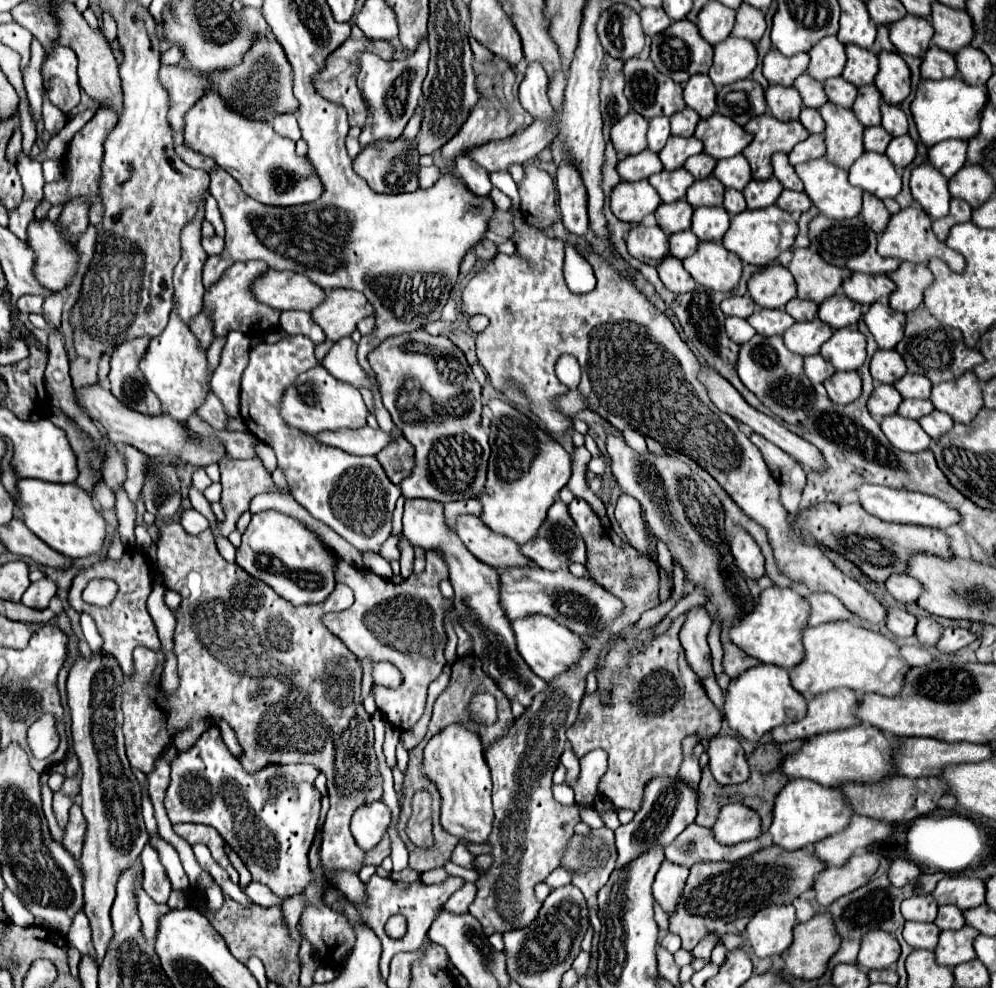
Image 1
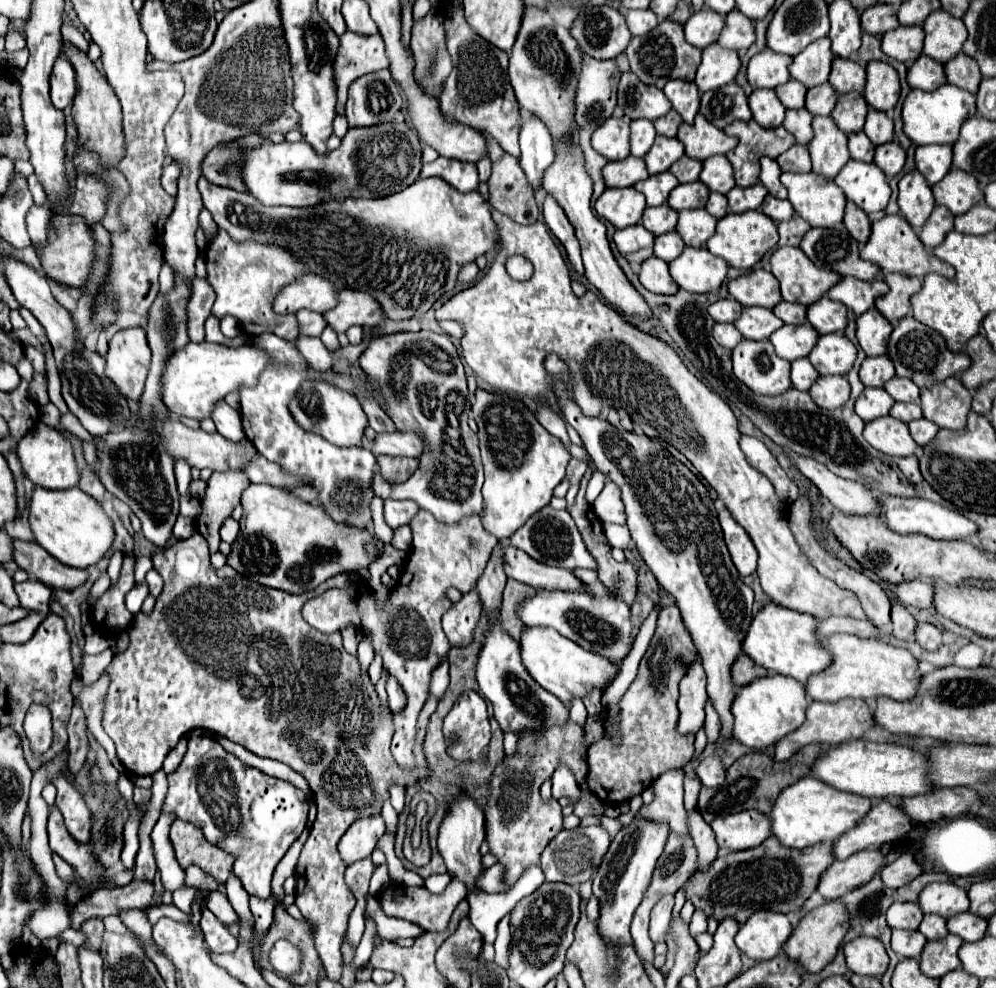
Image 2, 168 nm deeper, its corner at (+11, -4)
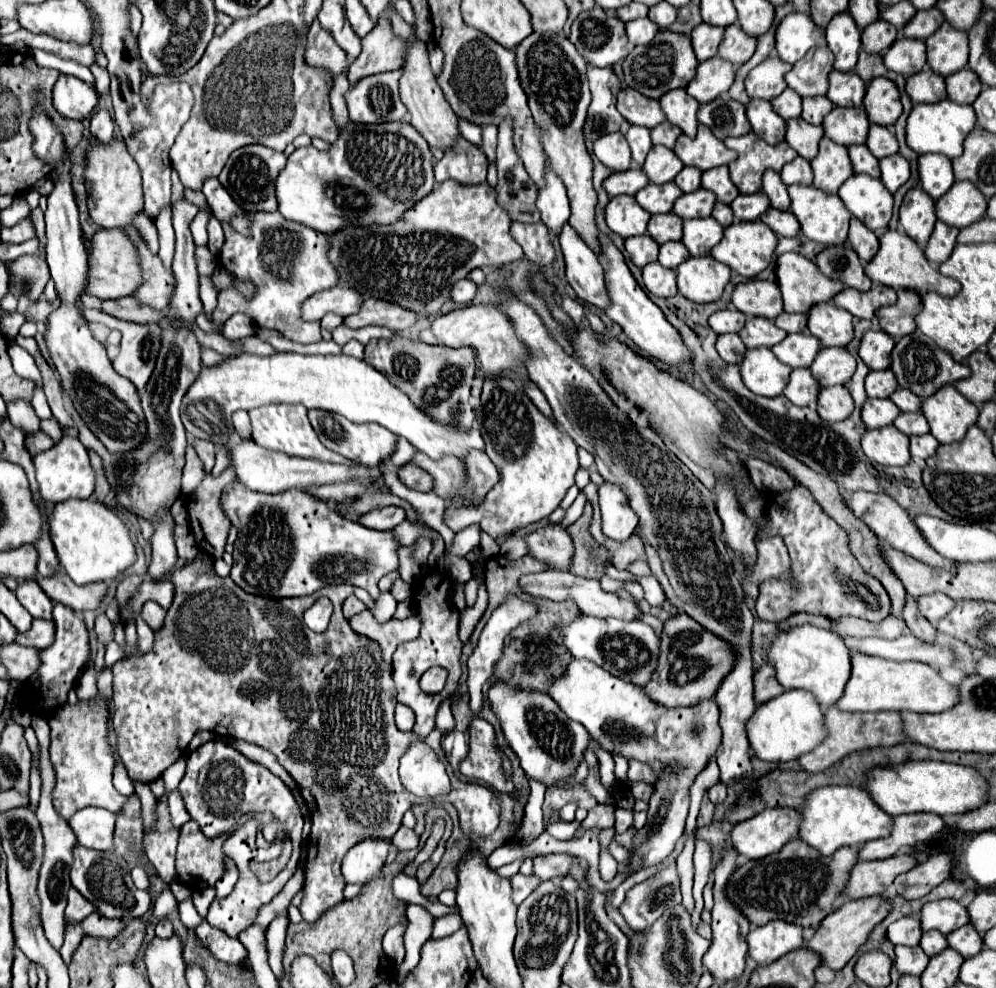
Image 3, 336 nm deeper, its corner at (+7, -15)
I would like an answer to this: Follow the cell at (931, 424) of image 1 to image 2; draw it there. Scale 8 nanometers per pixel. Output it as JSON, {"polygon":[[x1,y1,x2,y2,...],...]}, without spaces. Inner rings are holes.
{"polygon":[[926,418,912,420,908,426,910,426,910,434,912,434,914,442,920,444,920,446,926,446,936,436,936,432,938,432,938,426,934,422,926,420]]}

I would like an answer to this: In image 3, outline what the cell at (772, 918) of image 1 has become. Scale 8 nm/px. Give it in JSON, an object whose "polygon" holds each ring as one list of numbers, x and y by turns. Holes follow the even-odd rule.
{"polygon":[[770,921,762,927,754,927,746,939,748,955,758,965,770,965,782,955,802,947,802,927,784,921]]}

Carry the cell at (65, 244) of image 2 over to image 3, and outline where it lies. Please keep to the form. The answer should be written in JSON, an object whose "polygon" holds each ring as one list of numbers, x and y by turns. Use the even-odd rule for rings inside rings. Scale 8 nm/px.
{"polygon":[[100,229,90,237,90,251,88,251,88,283,84,295,94,295,98,299,120,299,128,297,142,283,142,271,138,267,138,257,122,233,122,229]]}

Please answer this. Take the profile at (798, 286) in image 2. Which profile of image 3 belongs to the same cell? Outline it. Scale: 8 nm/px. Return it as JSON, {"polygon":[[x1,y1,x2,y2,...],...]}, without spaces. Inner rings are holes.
{"polygon":[[784,253,778,257,776,281,784,297,786,313,808,313,812,305,826,303,844,289,844,283,822,275,816,263,800,253]]}

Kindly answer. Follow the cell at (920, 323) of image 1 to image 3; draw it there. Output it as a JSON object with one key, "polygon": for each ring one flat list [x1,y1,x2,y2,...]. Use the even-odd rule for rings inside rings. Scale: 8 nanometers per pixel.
{"polygon":[[914,331,912,335,902,337,894,345,890,369,894,371,896,381,898,381,900,387,910,389,912,393,916,393,922,399,934,395,940,387,944,387,948,383,956,383,960,379,970,377,970,367,968,365,954,361,946,351,942,351,932,339,926,339,926,335,922,335,920,331]]}

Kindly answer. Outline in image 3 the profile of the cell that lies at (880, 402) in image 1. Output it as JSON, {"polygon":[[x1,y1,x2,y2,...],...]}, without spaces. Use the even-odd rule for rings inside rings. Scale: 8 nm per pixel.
{"polygon":[[866,399,862,407,862,421,866,429,880,429,886,425,892,425,898,413,900,413,898,407,894,407,890,399]]}

